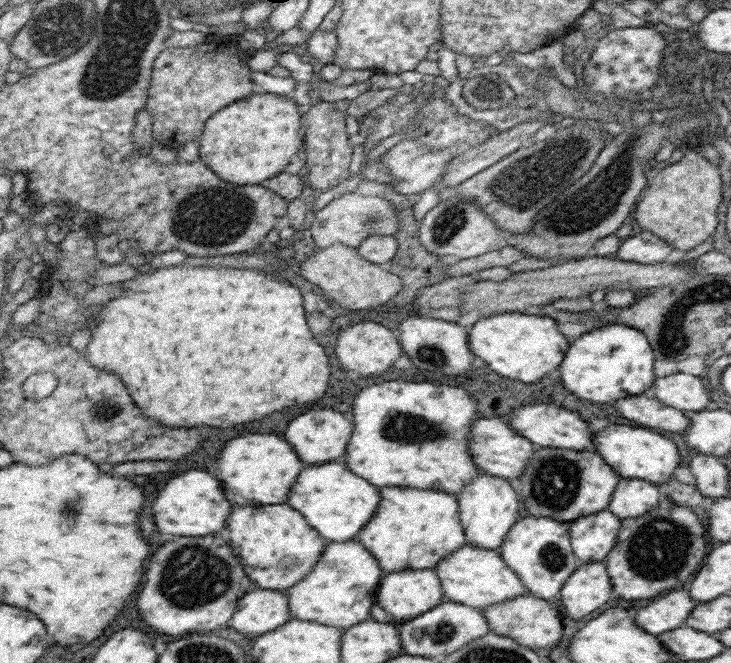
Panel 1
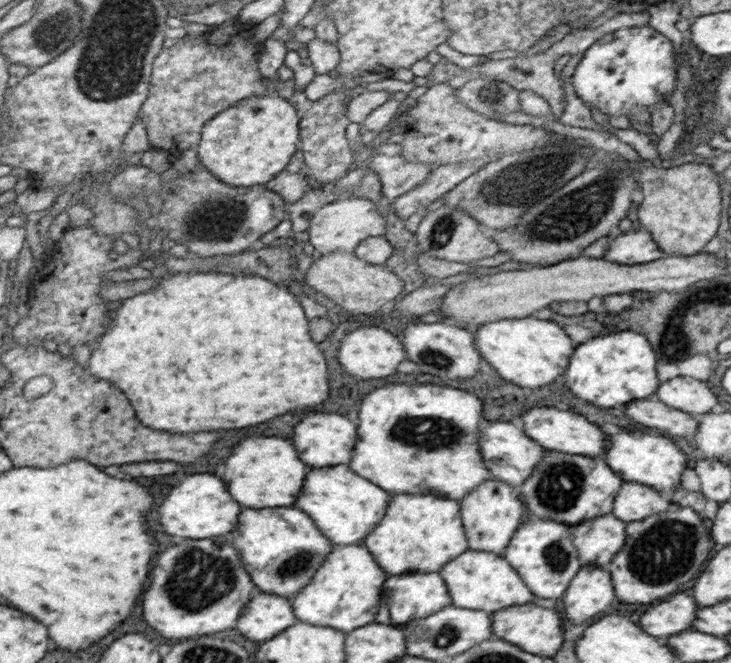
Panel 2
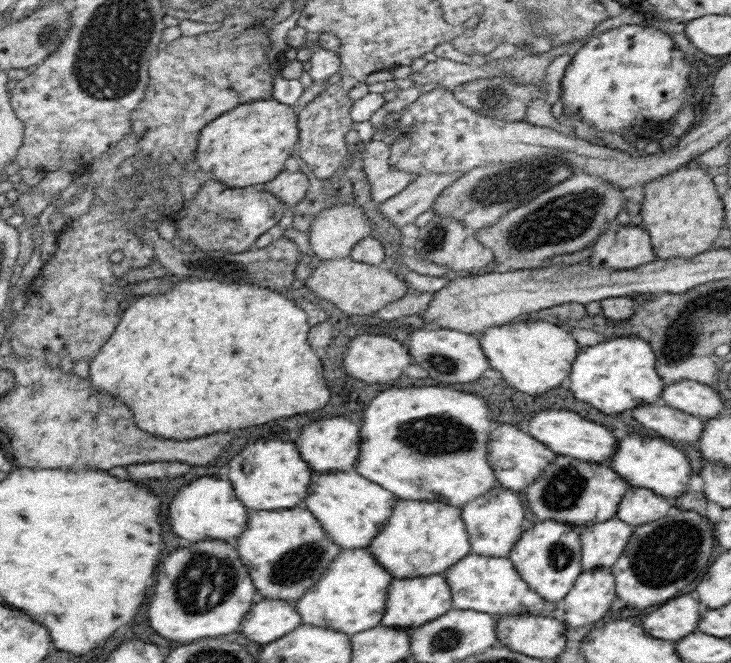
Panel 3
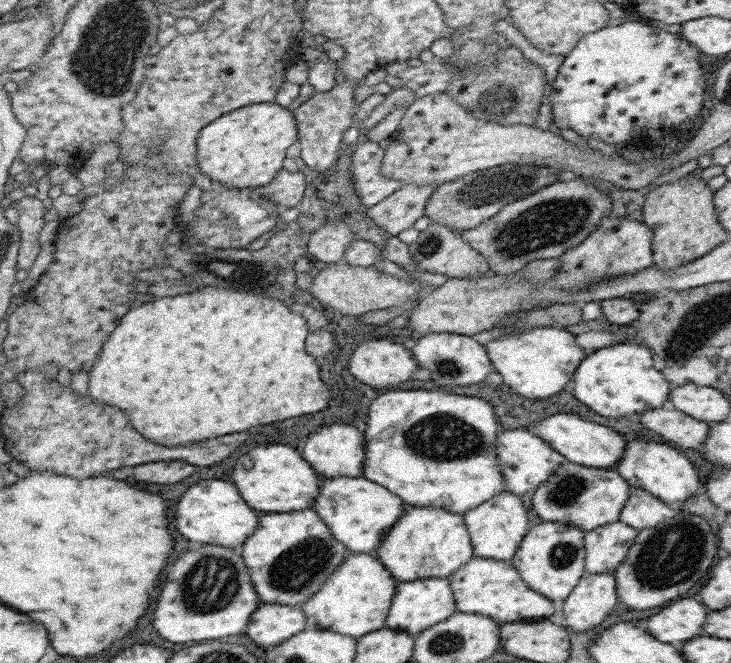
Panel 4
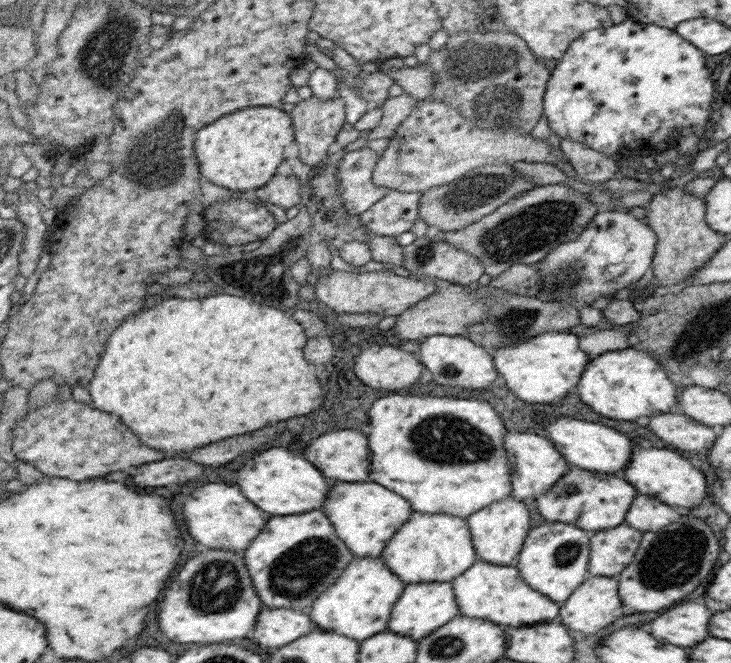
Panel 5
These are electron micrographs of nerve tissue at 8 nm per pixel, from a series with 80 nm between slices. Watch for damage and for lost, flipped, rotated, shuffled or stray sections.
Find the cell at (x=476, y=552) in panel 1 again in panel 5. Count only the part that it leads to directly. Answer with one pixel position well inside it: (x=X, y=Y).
(x=497, y=593)

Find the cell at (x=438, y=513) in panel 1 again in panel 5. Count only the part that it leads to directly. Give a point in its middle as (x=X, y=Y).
(x=432, y=548)

